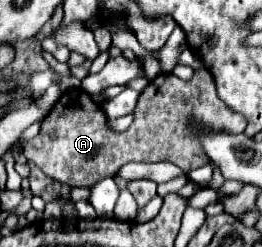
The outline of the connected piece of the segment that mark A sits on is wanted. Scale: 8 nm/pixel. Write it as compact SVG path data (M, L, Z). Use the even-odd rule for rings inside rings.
M205 68L195 70L191 80L181 80L169 72L159 74L149 84L149 106L145 106L145 112L135 112L135 116L139 114L143 116L143 124L133 120L129 130L115 132L109 128L103 108L85 90L67 90L41 124L39 134L25 142L23 156L61 184L91 188L105 176L115 176L127 162L165 160L179 166L185 174L209 164L211 160L205 156L197 134L189 128L189 120L199 120L213 132L241 134L245 130L245 116L233 112L217 96L215 80Z

